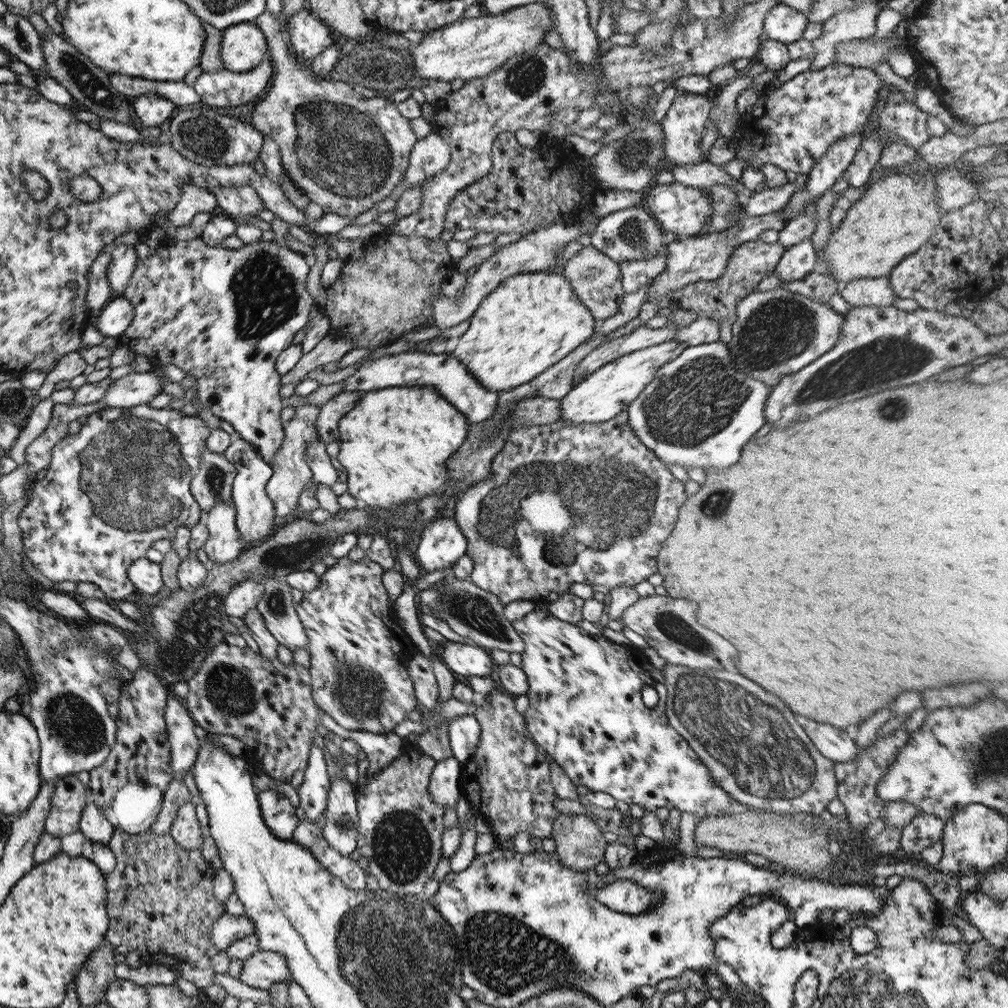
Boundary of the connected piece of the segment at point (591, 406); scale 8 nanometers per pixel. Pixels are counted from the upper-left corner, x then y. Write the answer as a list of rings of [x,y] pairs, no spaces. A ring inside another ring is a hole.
[[[669,340],[657,345],[645,347],[615,358],[597,368],[580,384],[571,388],[560,400],[560,420],[562,423],[578,425],[579,423],[600,423],[611,420],[621,412],[625,412],[627,405],[653,381],[655,371],[664,364],[677,358],[685,350],[685,344]]]

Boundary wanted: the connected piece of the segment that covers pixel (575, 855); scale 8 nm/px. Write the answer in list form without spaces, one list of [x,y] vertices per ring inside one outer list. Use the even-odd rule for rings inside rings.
[[[558,814],[551,835],[558,862],[569,870],[589,870],[603,862],[605,839],[597,824],[585,815]]]

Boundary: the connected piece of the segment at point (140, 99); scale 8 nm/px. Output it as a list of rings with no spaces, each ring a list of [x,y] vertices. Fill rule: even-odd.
[[[145,93],[144,95],[133,98],[131,113],[135,115],[136,125],[138,127],[155,128],[155,126],[159,127],[165,124],[165,120],[168,120],[175,107],[175,105],[167,101],[167,98],[163,98],[155,93]]]

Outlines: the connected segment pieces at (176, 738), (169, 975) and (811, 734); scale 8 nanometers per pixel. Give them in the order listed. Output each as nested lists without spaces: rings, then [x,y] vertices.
[[[169,690],[163,712],[174,778],[182,780],[184,774],[192,768],[198,753],[200,740],[197,724],[190,717],[183,701]]]
[[[137,960],[137,967],[130,968],[125,962],[115,964],[113,968],[113,976],[117,979],[128,980],[136,985],[175,985],[180,978],[178,974],[161,966],[160,964],[140,964]]]
[[[794,715],[794,720],[802,727],[814,747],[834,763],[844,763],[856,757],[857,748],[845,731],[834,725],[819,724],[804,716]]]

